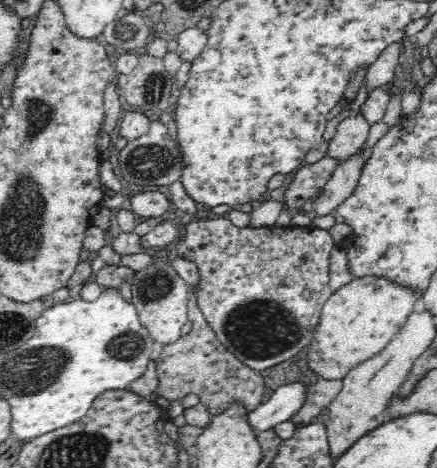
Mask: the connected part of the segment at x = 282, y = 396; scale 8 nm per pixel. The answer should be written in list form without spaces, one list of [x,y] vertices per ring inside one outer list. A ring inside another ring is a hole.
[[[299,381],[279,386],[265,404],[248,414],[252,430],[256,433],[265,432],[290,420],[306,404],[307,388]]]

